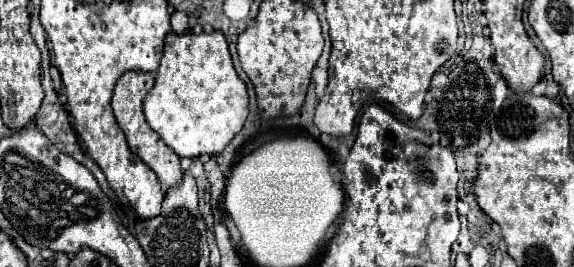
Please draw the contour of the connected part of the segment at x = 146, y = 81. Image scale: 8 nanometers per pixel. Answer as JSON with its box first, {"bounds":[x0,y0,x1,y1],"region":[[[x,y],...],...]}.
{"bounds":[113,71,183,191],"region":[[[129,71],[125,73],[119,81],[119,85],[115,87],[115,93],[113,93],[113,113],[115,113],[115,119],[119,123],[119,127],[123,129],[125,137],[127,137],[127,143],[129,143],[129,149],[141,157],[141,161],[145,161],[145,165],[149,165],[151,171],[155,171],[155,175],[159,177],[159,183],[163,187],[163,191],[169,191],[171,187],[175,187],[181,179],[183,179],[183,169],[181,169],[181,163],[179,163],[179,157],[161,141],[161,137],[149,129],[147,121],[145,121],[145,115],[143,115],[143,99],[147,97],[147,93],[153,89],[153,83],[155,83],[155,77],[153,73],[139,73],[139,71]]]}

